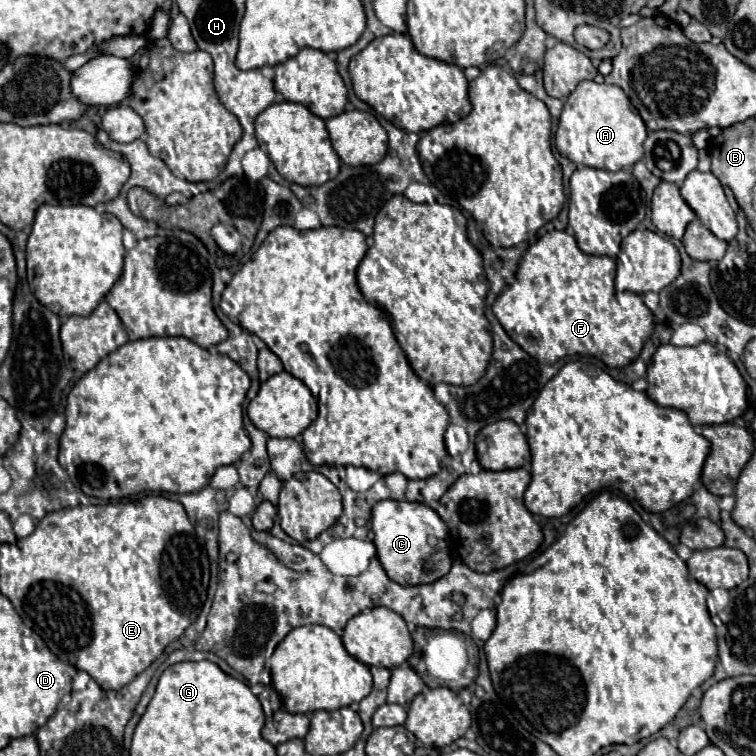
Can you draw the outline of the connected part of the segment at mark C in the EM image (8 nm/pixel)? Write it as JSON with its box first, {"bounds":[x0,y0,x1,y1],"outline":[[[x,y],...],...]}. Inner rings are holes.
{"bounds":[371,499,451,585],"outline":[[[385,499],[375,503],[371,525],[373,525],[373,543],[377,547],[377,557],[389,579],[397,581],[399,585],[433,583],[451,569],[451,557],[447,545],[449,531],[447,525],[431,507],[423,503]],[[427,559],[433,559],[437,563],[435,573],[425,571]]]}

